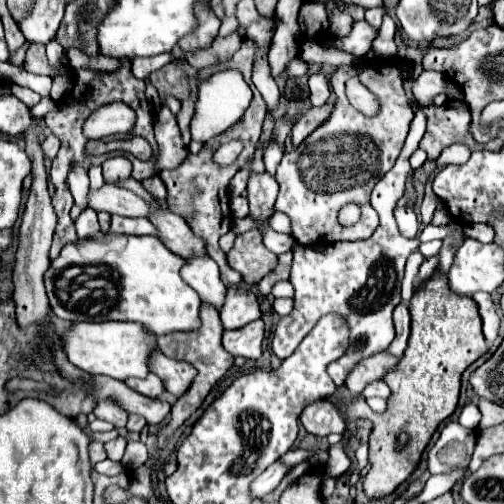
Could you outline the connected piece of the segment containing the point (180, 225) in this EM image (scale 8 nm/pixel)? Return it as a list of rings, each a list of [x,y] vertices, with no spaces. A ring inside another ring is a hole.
[[[160,210],[150,216],[150,222],[154,222],[154,226],[158,228],[162,244],[168,250],[172,250],[174,254],[178,254],[182,258],[206,254],[206,246],[204,246],[202,238],[194,236],[190,226],[186,224],[186,220],[180,218],[178,214],[174,214],[170,210]]]

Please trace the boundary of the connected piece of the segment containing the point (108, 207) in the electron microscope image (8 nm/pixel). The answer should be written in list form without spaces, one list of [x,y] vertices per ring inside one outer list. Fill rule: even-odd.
[[[104,184],[100,190],[88,192],[90,206],[94,210],[106,210],[110,214],[120,214],[120,216],[150,216],[150,206],[142,202],[136,194],[130,194],[130,190],[122,190],[112,184]]]

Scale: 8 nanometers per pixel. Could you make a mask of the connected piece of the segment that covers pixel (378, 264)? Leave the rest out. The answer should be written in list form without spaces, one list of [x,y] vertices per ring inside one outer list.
[[[416,112],[414,120],[412,120],[410,134],[408,134],[406,144],[402,148],[402,154],[398,156],[394,168],[386,176],[380,178],[380,182],[376,184],[376,188],[372,192],[372,202],[376,202],[376,212],[380,217],[380,224],[368,240],[334,242],[334,244],[328,244],[322,252],[318,252],[314,248],[298,248],[294,252],[292,274],[290,274],[290,282],[296,290],[294,310],[288,316],[280,318],[276,332],[274,332],[274,340],[272,340],[272,350],[280,360],[288,358],[296,350],[296,346],[302,342],[302,336],[306,336],[316,326],[316,322],[324,314],[330,314],[330,312],[342,314],[350,326],[350,348],[348,348],[346,356],[328,364],[328,374],[336,386],[344,384],[346,376],[350,374],[352,366],[358,360],[386,350],[390,346],[390,342],[394,340],[392,310],[400,302],[400,282],[404,278],[404,266],[396,266],[390,262],[388,262],[388,266],[384,266],[384,254],[386,254],[386,248],[388,248],[388,252],[392,248],[394,254],[408,256],[414,250],[418,250],[418,246],[420,246],[418,238],[406,240],[398,232],[393,212],[394,202],[398,202],[402,198],[404,184],[412,176],[412,168],[408,164],[408,158],[418,150],[418,142],[422,138],[424,130],[426,130],[426,118],[422,112]]]

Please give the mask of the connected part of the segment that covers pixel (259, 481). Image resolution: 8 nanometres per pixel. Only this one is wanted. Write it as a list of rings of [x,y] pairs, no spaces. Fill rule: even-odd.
[[[274,462],[270,468],[266,468],[252,484],[250,484],[250,496],[256,500],[262,500],[266,494],[270,494],[280,480],[290,472],[292,468],[282,464],[282,462]]]

